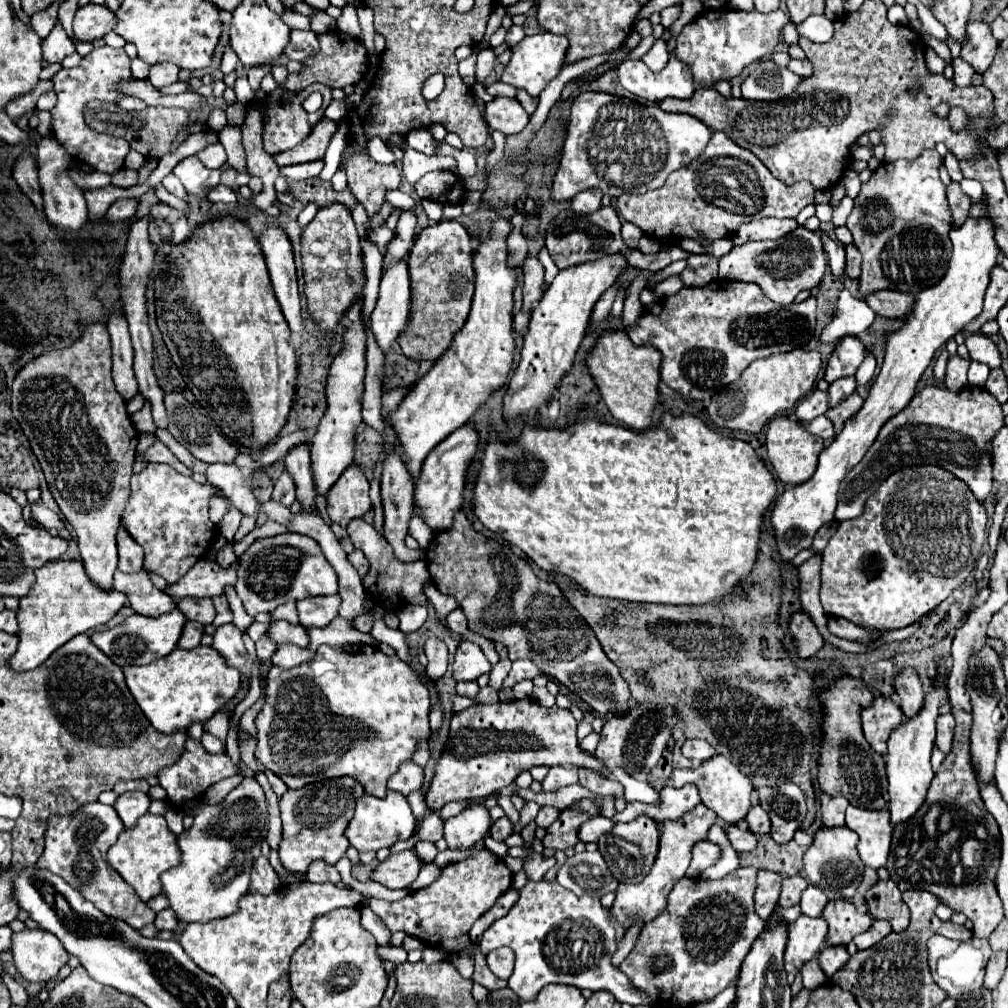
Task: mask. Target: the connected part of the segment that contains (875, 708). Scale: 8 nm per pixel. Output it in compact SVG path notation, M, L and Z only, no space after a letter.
M878 695L874 697L872 705L866 707L862 713L862 727L864 727L864 737L876 749L876 753L884 755L886 753L886 741L892 729L902 723L904 713L902 709L892 701L892 697Z

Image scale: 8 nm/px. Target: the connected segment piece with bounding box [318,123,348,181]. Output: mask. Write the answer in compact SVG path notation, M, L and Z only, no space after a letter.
M342 123L342 125L338 127L338 131L336 131L336 137L330 141L330 147L328 147L326 155L324 155L324 169L322 169L322 173L318 175L320 181L330 181L332 175L336 173L336 169L338 169L338 165L340 165L342 149L346 147L346 141L348 141L348 129L346 129L346 125Z

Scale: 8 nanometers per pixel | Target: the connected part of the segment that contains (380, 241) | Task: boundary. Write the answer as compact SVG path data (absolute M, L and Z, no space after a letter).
M380 227L380 229L370 229L370 241L374 241L378 247L384 247L388 245L388 241L392 239L392 231L386 229L386 227Z

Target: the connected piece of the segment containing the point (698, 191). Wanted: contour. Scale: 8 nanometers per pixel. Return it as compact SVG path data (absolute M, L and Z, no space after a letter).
M714 133L704 153L690 165L668 175L666 183L652 193L624 193L616 209L622 219L638 225L656 241L674 239L724 239L732 237L742 223L778 217L794 219L806 205L814 203L814 187L808 181L784 185L748 149L732 143L724 133Z

